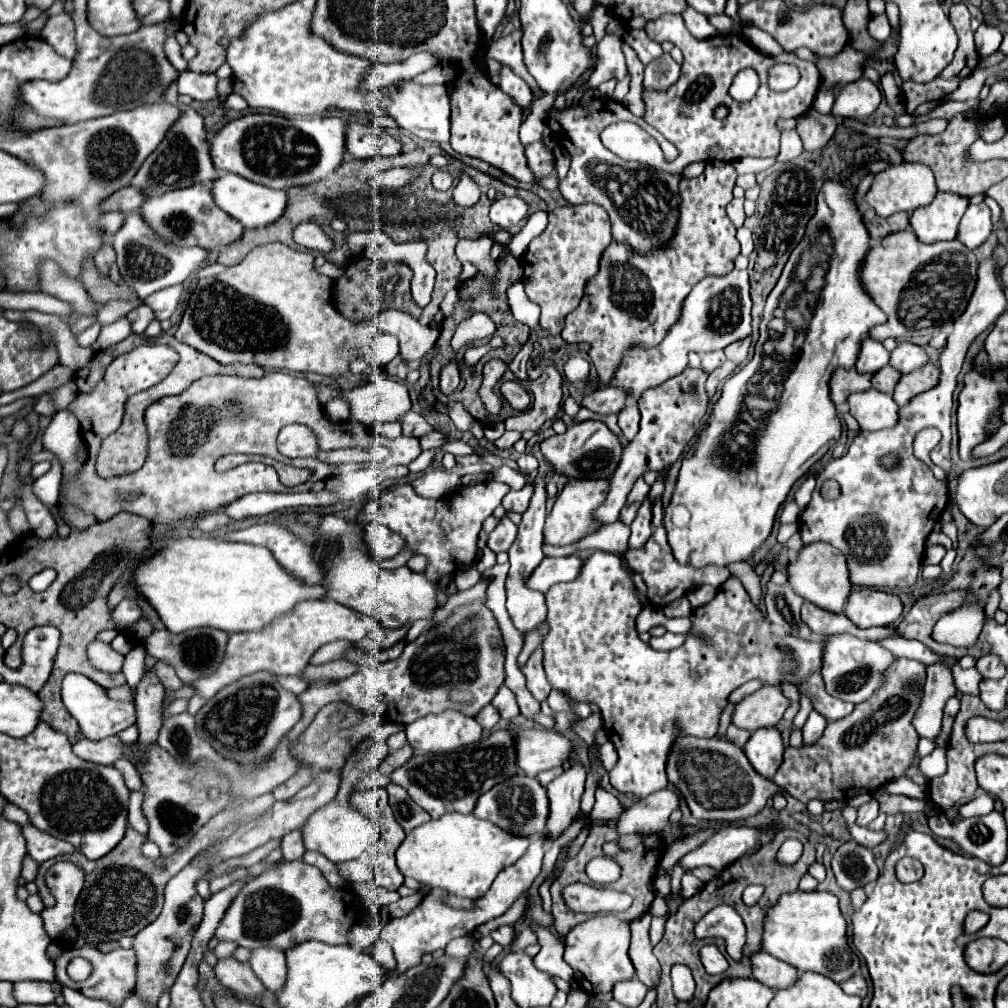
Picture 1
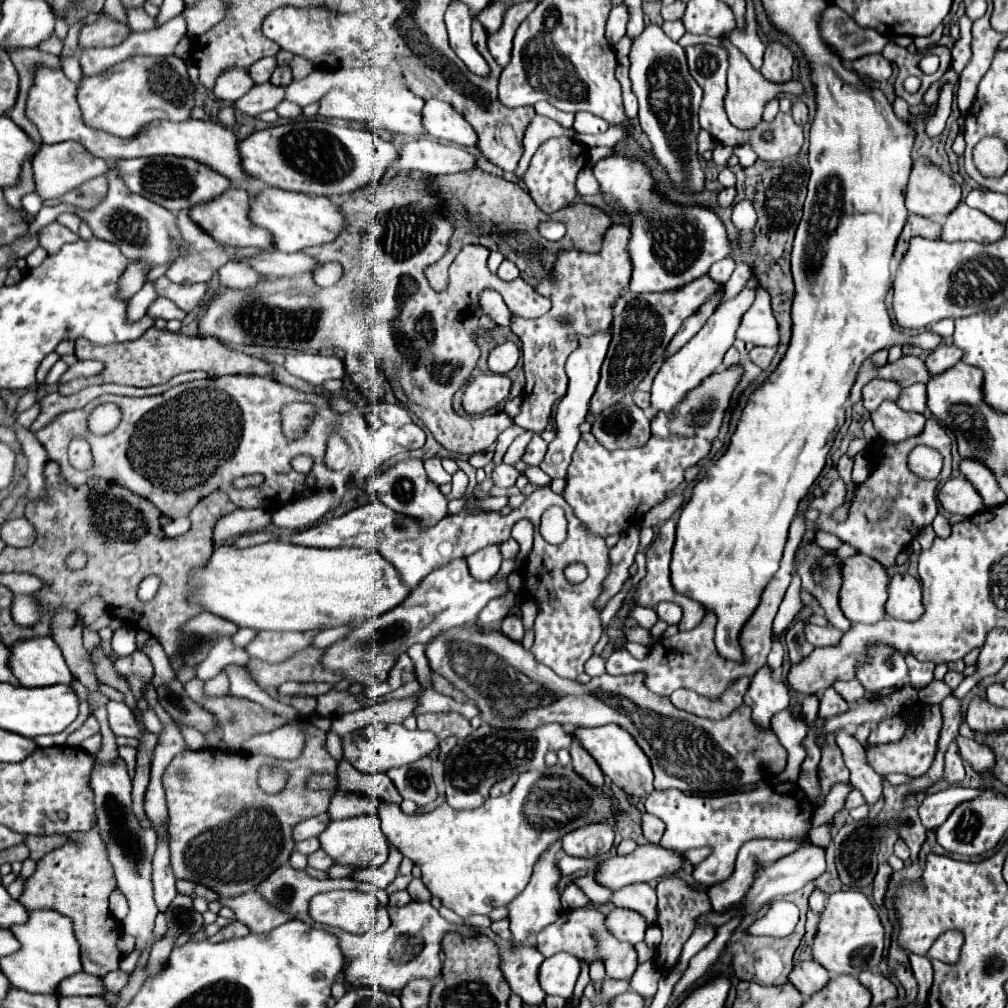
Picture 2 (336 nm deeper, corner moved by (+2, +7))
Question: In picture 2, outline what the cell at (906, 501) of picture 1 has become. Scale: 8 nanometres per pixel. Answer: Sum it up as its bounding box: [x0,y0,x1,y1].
[812,419,952,569]

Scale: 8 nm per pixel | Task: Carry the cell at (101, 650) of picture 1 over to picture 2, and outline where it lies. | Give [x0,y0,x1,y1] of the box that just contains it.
[112,627,136,655]

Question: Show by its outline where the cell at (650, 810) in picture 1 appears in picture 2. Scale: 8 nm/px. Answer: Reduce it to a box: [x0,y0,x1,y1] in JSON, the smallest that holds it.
[562,823,614,859]

